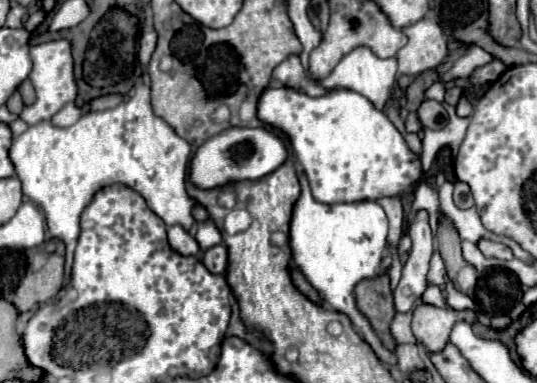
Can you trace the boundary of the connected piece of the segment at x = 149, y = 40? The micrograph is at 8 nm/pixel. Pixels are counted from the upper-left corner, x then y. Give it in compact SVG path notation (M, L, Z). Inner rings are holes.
M153 30L141 34L141 40L139 40L139 62L143 66L149 64L149 58L153 54L153 50L155 50L155 42L157 42L157 34Z

